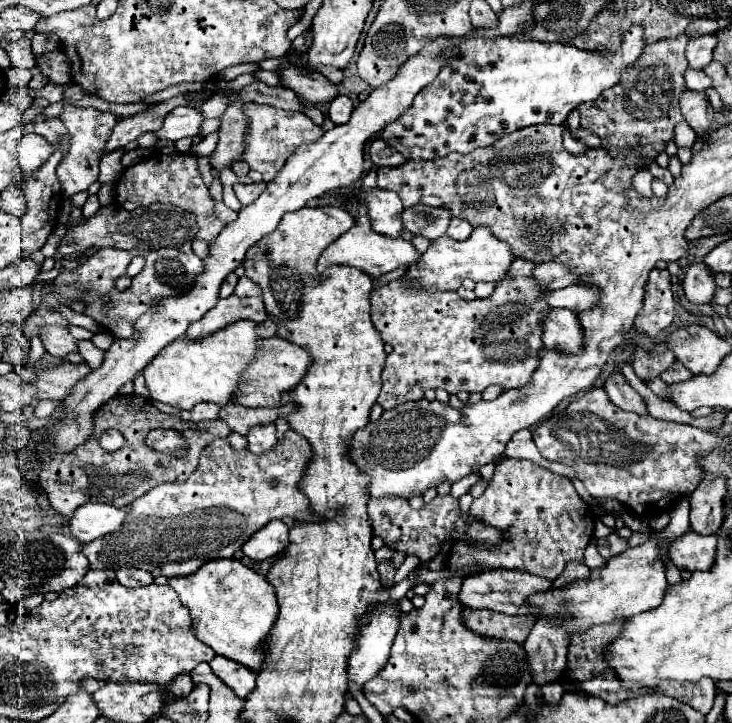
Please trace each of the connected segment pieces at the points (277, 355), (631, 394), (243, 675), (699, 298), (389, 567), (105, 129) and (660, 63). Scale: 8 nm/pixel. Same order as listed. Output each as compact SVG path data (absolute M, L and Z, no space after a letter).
M280 337L262 339L258 355L246 369L246 375L242 375L242 383L236 391L236 403L244 407L278 407L282 403L282 395L294 389L302 381L310 365L312 365L312 357L308 355L306 349L290 341L284 341Z
M612 373L610 379L606 381L604 385L608 397L612 403L616 403L616 407L624 409L624 411L632 411L632 413L638 413L638 415L650 415L648 409L646 409L646 403L644 399L628 385L628 381L624 379L622 373Z
M214 657L210 661L210 667L240 699L246 699L256 687L256 673L250 671L248 667L242 667L240 663L234 663L222 657Z
M694 263L684 275L682 289L686 299L692 303L712 303L716 291L714 273L704 263Z
M382 561L378 563L378 573L380 573L380 581L384 581L382 589L390 589L394 587L394 575L396 575L396 567L392 565L392 561Z
M62 99L62 105L64 105L64 111L60 113L58 119L62 119L62 123L68 129L68 133L66 133L68 153L64 155L56 173L58 173L58 179L60 179L62 191L68 197L74 197L76 193L86 191L98 179L98 163L100 163L100 157L104 155L104 145L110 137L110 131L116 125L116 117L110 112L96 111L94 107L80 109L72 103L72 99Z
M680 35L676 41L658 41L646 45L640 59L622 71L622 77L614 87L602 91L598 99L586 101L578 107L580 127L596 133L602 141L602 147L612 157L618 159L624 153L634 151L638 169L648 169L648 163L654 161L658 153L662 153L674 139L674 127L684 121L678 103L686 91L686 43L688 37Z

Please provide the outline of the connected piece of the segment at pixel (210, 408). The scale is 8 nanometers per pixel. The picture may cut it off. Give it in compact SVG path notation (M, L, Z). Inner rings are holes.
M198 403L194 409L190 411L180 411L180 419L182 421L192 421L192 423L200 423L200 421L210 421L210 419L218 419L218 405L214 403Z

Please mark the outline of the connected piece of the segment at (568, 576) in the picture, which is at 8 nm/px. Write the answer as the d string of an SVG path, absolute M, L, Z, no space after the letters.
M572 561L566 565L564 573L554 581L554 589L562 589L566 587L570 581L578 581L578 579L588 579L590 577L590 569L584 563Z

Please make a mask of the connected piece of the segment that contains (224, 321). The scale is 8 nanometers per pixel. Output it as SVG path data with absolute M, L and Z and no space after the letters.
M230 295L226 299L218 299L216 307L212 307L202 319L190 323L186 329L186 339L202 339L210 333L216 333L222 327L228 327L228 323L250 319L254 323L262 323L266 319L266 309L262 303L262 297L248 297L240 299L236 295Z

